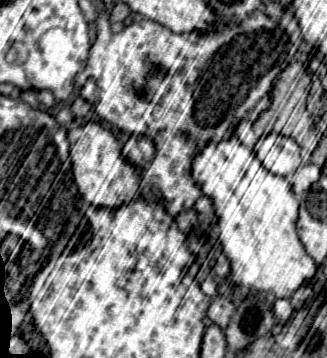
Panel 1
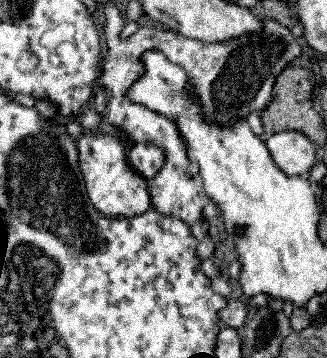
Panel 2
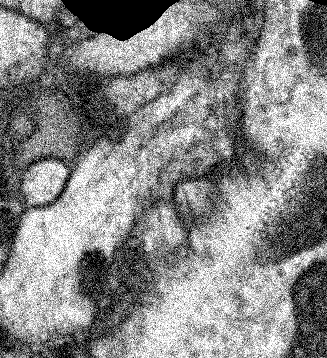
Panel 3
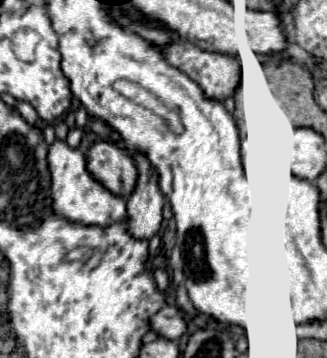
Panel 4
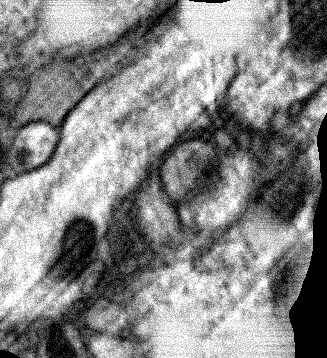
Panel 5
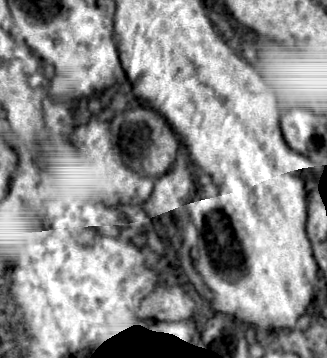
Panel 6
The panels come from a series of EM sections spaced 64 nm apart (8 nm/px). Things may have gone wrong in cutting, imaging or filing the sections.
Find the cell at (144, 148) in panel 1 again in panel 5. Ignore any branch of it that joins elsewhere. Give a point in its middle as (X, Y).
(192, 166)

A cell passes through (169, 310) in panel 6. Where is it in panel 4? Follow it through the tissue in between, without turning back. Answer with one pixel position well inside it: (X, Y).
(167, 321)

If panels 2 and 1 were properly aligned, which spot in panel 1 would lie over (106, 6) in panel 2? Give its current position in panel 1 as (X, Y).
(98, 1)

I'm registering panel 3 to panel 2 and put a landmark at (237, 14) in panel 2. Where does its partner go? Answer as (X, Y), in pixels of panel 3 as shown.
(103, 44)

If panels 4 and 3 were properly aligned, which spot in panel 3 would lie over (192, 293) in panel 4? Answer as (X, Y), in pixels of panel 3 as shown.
(90, 319)

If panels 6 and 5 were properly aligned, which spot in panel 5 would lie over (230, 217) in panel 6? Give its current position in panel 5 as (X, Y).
(67, 227)

